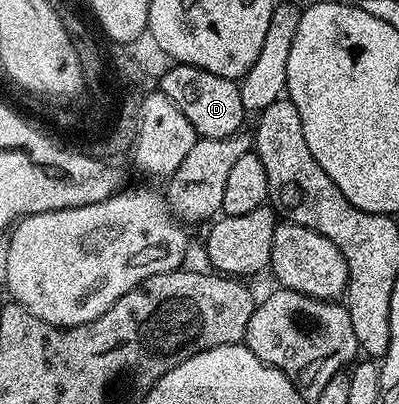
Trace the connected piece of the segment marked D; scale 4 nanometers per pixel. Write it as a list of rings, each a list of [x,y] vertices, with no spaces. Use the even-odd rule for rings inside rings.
[[[173,64],[166,75],[158,78],[159,92],[165,93],[186,115],[190,127],[194,127],[197,138],[222,140],[232,137],[244,129],[246,110],[242,103],[240,86],[233,78],[219,77],[210,71],[202,71],[193,65]]]

